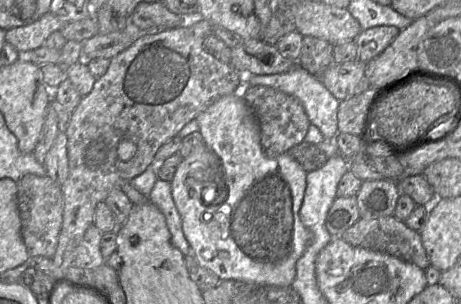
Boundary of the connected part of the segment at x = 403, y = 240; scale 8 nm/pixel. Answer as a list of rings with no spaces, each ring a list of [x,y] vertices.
[[[395,216],[380,218],[360,218],[341,235],[341,238],[348,244],[376,252],[385,253],[413,263],[422,270],[426,270],[430,264],[420,233],[410,229],[404,221],[398,220]]]

